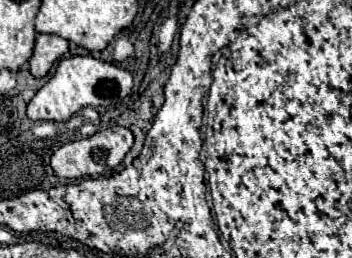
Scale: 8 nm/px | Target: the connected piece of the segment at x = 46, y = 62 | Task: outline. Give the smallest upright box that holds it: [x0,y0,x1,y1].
[30,34,68,78]

